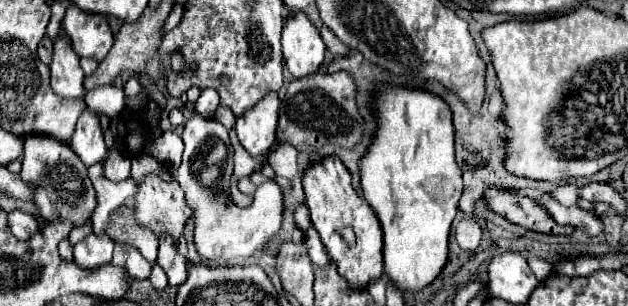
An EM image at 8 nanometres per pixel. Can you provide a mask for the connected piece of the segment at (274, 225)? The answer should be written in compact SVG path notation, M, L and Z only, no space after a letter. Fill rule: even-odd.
M193 116L191 120L185 122L183 128L183 162L181 166L173 172L173 176L177 178L179 186L183 188L189 204L195 210L195 246L201 254L203 260L211 262L211 264L235 264L235 258L241 256L251 256L255 250L263 250L265 244L269 242L269 238L279 232L281 222L283 222L283 194L281 188L267 180L259 186L259 190L255 192L255 198L251 202L249 208L237 208L235 204L227 206L225 204L225 194L215 194L213 186L203 186L199 182L199 174L201 174L201 156L203 156L203 148L209 142L215 140L223 140L225 144L229 144L229 134L225 130L225 126L213 118L203 118L203 116Z

